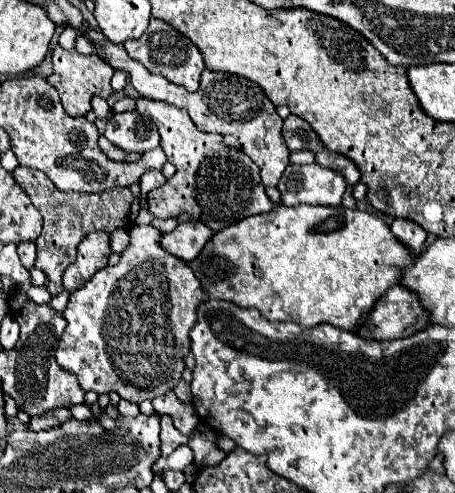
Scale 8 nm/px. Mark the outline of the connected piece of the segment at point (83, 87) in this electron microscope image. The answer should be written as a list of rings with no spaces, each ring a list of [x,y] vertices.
[[[55,46],[53,50],[53,68],[55,72],[47,78],[47,82],[59,92],[61,104],[67,114],[71,116],[85,116],[91,110],[91,96],[97,94],[101,98],[109,98],[113,88],[109,84],[113,76],[113,68],[103,62],[99,56],[83,56],[77,50],[63,50],[61,46]]]

